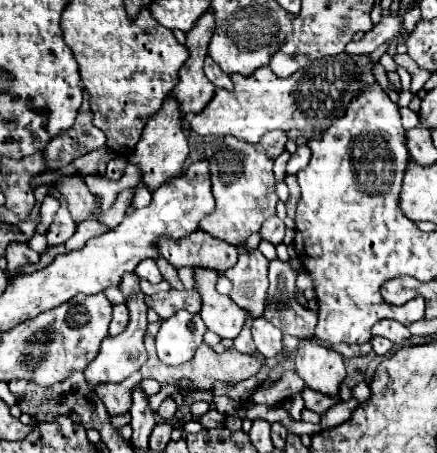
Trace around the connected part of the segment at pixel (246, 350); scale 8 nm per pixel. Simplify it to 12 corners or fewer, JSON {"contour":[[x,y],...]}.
{"contour":[[253,318],[245,322],[245,328],[233,340],[233,348],[243,354],[255,354],[249,324]]}

